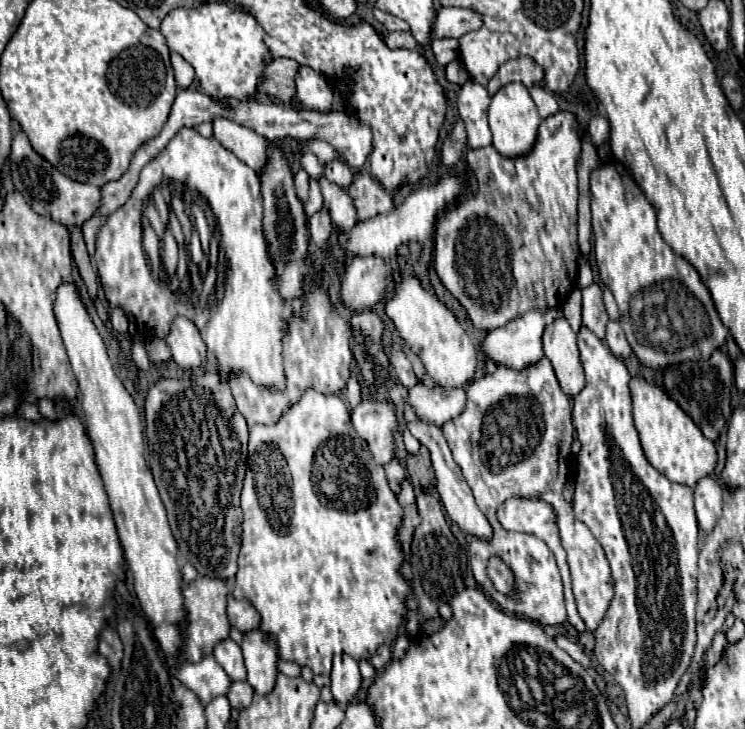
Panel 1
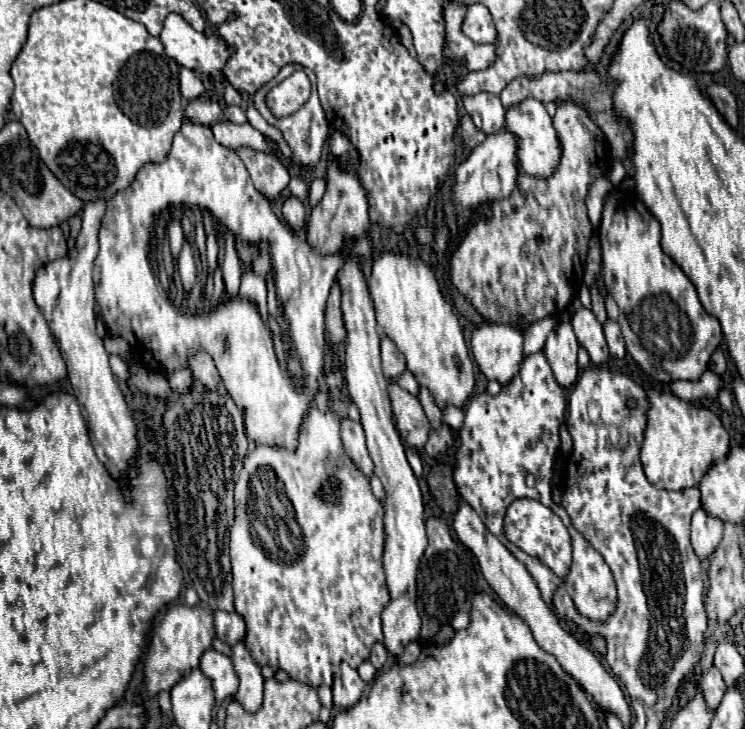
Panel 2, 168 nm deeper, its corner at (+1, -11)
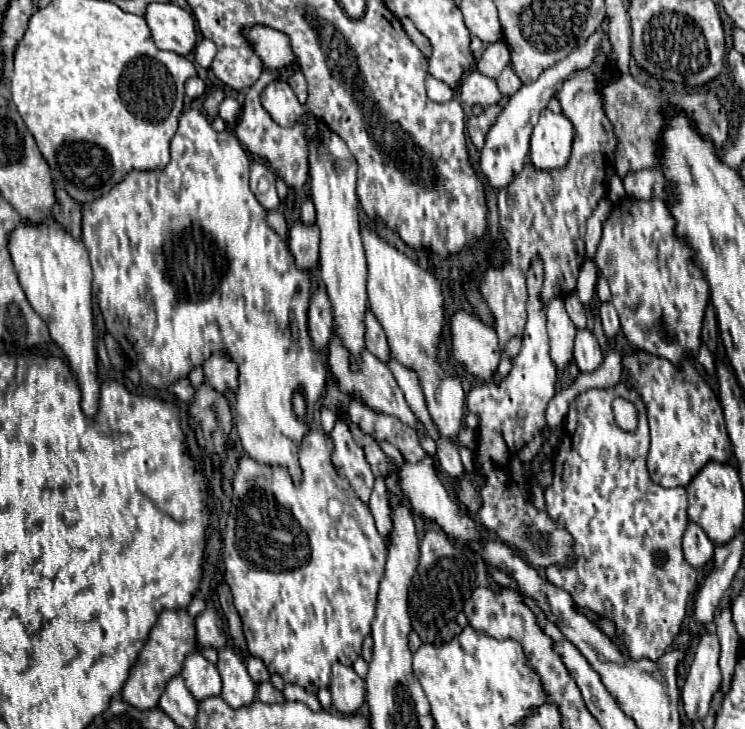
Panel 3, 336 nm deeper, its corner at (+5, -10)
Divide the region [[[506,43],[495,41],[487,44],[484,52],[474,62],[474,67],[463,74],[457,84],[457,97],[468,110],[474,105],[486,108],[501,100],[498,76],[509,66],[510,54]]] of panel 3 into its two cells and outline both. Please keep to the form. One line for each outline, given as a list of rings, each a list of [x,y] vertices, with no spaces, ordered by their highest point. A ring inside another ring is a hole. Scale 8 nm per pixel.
[[[502,41],[487,44],[484,52],[475,60],[473,69],[486,75],[486,77],[498,80],[498,76],[502,74],[502,70],[505,70],[509,66],[510,54],[508,52],[506,43]]]
[[[473,68],[463,74],[456,91],[461,104],[468,110],[474,105],[481,105],[483,108],[497,105],[501,100],[497,80],[486,77]]]

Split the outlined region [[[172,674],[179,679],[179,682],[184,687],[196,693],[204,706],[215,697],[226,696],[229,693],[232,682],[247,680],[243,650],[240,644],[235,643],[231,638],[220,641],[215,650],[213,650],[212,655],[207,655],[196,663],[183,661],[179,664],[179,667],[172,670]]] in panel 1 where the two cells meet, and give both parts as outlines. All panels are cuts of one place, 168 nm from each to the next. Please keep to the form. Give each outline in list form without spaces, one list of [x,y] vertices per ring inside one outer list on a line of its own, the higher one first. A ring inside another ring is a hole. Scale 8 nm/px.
[[[227,638],[220,641],[213,650],[213,657],[225,669],[232,682],[247,680],[247,669],[240,644]]]
[[[213,654],[196,663],[183,661],[172,670],[172,674],[184,687],[196,693],[204,706],[215,697],[226,696],[232,685],[232,679]]]

